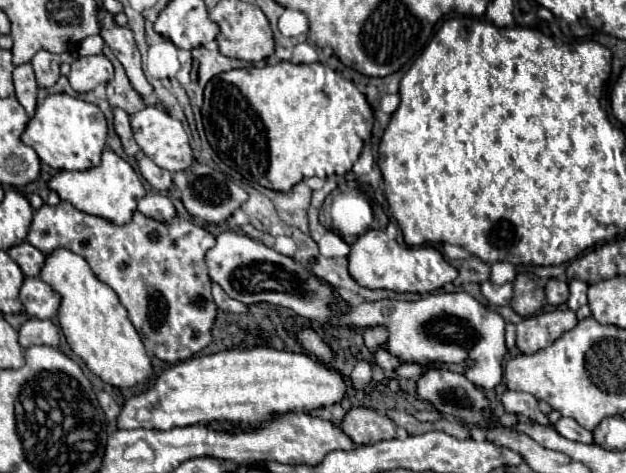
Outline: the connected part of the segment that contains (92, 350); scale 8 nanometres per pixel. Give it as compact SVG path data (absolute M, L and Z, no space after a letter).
M56 247L50 255L46 255L46 261L40 269L40 279L60 295L58 321L62 333L70 349L88 365L94 375L114 387L134 387L150 377L150 357L146 355L142 339L130 323L124 305L114 289L110 289L92 273L84 257L64 247Z

